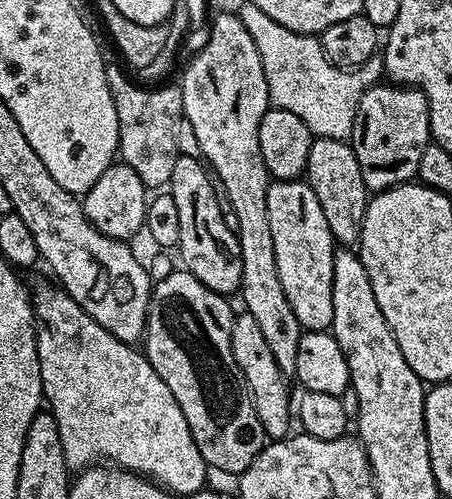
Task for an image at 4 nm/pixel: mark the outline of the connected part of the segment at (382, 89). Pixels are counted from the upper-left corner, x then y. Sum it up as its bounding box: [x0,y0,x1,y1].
[348,82,431,193]

